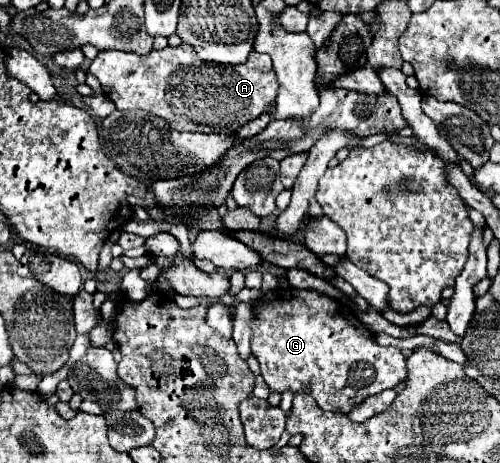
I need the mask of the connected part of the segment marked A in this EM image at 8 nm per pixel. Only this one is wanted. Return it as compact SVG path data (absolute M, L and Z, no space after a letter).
M180 44L176 48L166 46L162 50L152 50L146 56L136 56L132 52L104 50L92 60L88 72L92 72L102 84L102 92L114 102L118 110L148 110L164 118L172 130L188 132L236 132L242 124L258 118L278 94L278 80L272 70L272 60L268 54L250 52L248 62L238 66L224 66L216 62L200 60L190 44Z

